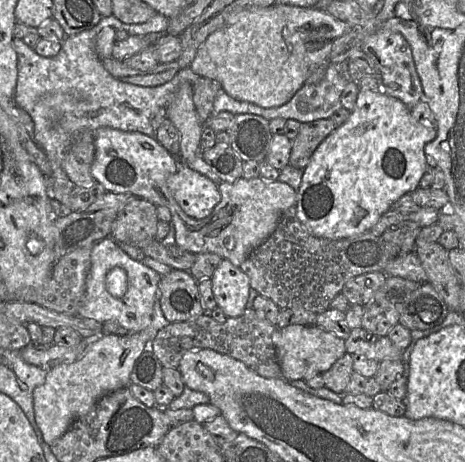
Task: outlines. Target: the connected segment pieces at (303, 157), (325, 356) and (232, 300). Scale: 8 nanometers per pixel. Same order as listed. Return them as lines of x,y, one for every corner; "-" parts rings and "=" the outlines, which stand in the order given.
330,118
301,123
297,136
292,140
288,164
304,169
319,144
336,128
=
289,325
277,328
272,335
283,378
287,381
306,380
322,375
346,352
345,340
318,325
=
222,259
211,282
217,306
224,314
230,318
243,315
251,288
249,277
229,260

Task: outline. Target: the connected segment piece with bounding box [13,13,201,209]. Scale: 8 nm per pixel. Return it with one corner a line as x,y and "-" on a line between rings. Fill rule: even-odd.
159,13
139,24
123,23
114,15
102,17
92,29
75,36
65,36
61,50
53,57
40,56
23,40
13,38
13,47
18,59
15,103
33,120
35,140
50,162
51,175
47,177
50,198
56,199
68,209
70,193
76,185
65,173
62,161
79,133
109,127
155,137
155,131
150,124
150,115
162,107
167,108
182,83
190,82
193,85
201,78
189,66
180,69
171,81
163,85
144,87
122,82
103,67
102,60
96,52
96,38
105,27
123,29
129,35
147,35
166,33
168,21
168,18

